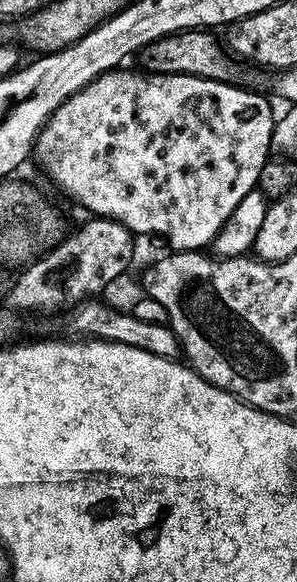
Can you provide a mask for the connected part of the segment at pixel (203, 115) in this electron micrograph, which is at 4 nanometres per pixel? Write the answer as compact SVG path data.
M114 70L111 72L104 72L101 76L97 76L94 80L91 81L87 86L83 86L75 95L71 98L67 98L63 103L59 105L56 110L49 115L49 120L44 126L41 127L41 133L37 135L37 143L33 145L32 155L37 156L39 163L45 167L45 172L74 200L77 204L82 204L83 207L89 211L89 214L92 214L94 217L106 216L109 220L118 220L123 226L127 226L129 231L136 234L138 237L141 236L162 236L170 245L168 246L173 250L201 250L206 246L212 245L213 240L219 234L219 230L227 222L227 218L231 218L231 214L235 210L235 206L239 206L239 202L242 201L243 196L249 191L256 189L258 187L258 180L260 178L260 171L263 168L265 162L270 159L271 149L269 143L273 137L273 126L275 123L275 111L260 96L257 92L248 92L245 88L237 88L236 83L226 82L223 80L208 80L202 76L187 76L184 74L149 74L145 76L140 76L137 72L125 72L126 70Z

